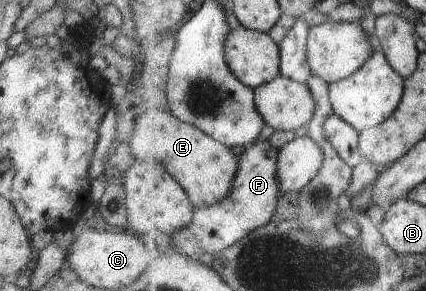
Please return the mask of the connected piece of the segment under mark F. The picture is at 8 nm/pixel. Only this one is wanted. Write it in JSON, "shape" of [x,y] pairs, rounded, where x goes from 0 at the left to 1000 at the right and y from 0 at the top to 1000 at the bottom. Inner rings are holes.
{"shape":[[[634,481],[599,488],[582,502],[566,540],[566,588],[556,601],[542,670],[505,704],[472,711],[462,753],[425,808],[415,808],[415,842],[430,869],[462,883],[462,869],[523,869],[570,828],[599,787],[631,773],[657,708],[664,674],[657,632],[657,526]]]}

